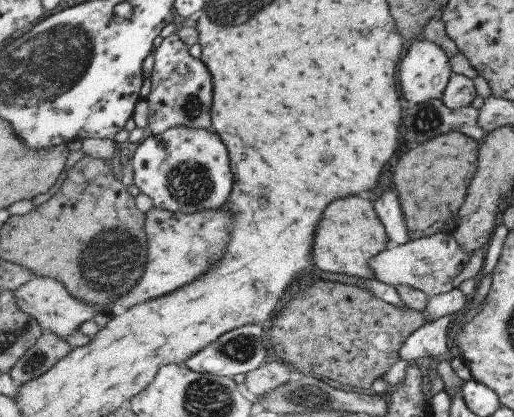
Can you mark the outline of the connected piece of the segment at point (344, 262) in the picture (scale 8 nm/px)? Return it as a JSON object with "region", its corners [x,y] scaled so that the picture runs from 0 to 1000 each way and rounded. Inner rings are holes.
{"region":[[[714,470],[663,475],[636,504],[636,528],[617,547],[609,619],[621,647],[644,657],[675,657],[710,671],[730,669],[730,652],[718,638],[730,614],[753,600],[755,561],[749,535]]]}

